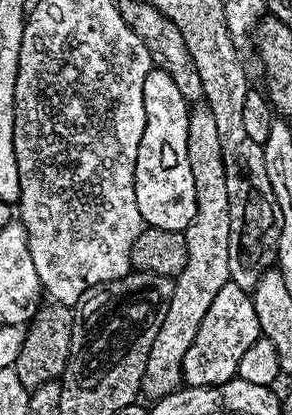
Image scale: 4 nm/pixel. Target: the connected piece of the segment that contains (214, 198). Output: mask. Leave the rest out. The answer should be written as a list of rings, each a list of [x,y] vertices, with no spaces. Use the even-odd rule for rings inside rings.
[[[195,106],[190,109],[187,157],[189,170],[193,170],[193,186],[197,190],[197,210],[193,214],[193,222],[185,233],[187,238],[185,270],[181,270],[181,274],[174,277],[175,285],[173,298],[169,298],[169,310],[164,314],[155,336],[150,340],[151,349],[145,353],[145,359],[142,361],[145,374],[141,392],[144,397],[151,396],[150,398],[168,396],[170,392],[175,392],[181,387],[185,350],[193,346],[193,338],[197,338],[197,330],[201,330],[201,318],[205,318],[206,311],[213,304],[213,298],[217,298],[217,290],[221,290],[221,286],[228,284],[231,278],[229,274],[229,189],[225,187],[225,158],[221,158],[221,141],[217,135],[217,122],[210,108],[206,106]]]

